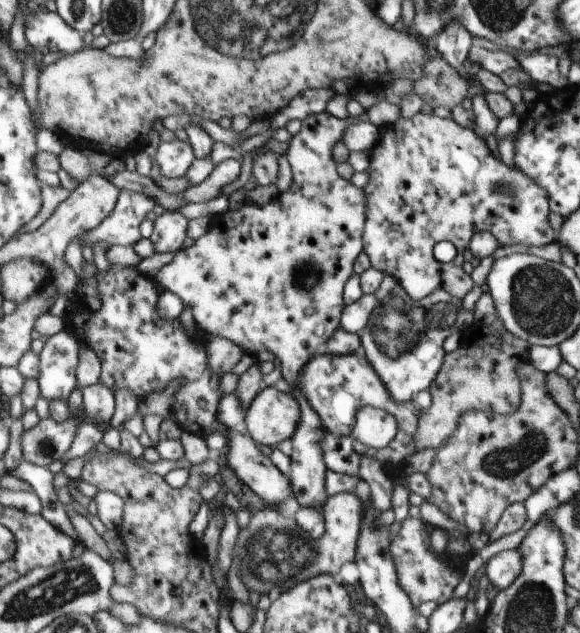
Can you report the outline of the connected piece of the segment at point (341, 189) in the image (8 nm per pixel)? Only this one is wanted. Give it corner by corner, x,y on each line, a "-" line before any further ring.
327,111
307,116
305,120
301,121
299,132
290,138
287,149
283,153
288,160
292,172
290,187
286,191
278,193
269,204
248,205
245,202
238,210
227,210
213,215
210,217
210,229
204,236
196,238
191,247
187,249
181,248
176,251
174,257
153,275
153,279
160,285
162,291
173,292
173,294
176,294
181,299
183,306
185,305
191,308
193,320
197,328
201,329
203,333
228,338
232,340
241,351
248,355
255,356
257,352
267,350
267,352
271,352
273,356
279,358
281,366
279,369
282,378
287,382
289,394
299,403
300,409
299,424
297,424
296,430
290,438
292,450
289,456
290,475
288,476
288,481
291,483
293,502
296,507
315,507
319,512
324,500
327,498
324,491
326,466
324,465
321,448
321,441
324,440
326,429
321,422
319,414
314,411
313,406
309,404
308,400
298,389
297,382
302,369
308,364
307,360
311,360
311,356
317,354
317,346
323,344
325,340
329,340
329,338
331,338
331,332
335,332
335,330
339,328
341,314
345,306
343,299
344,286
347,284
349,276
351,276
351,268
353,268
353,262
355,262
357,254
361,252
361,248
364,248
362,233
364,232
366,222
366,194
362,188
353,186
348,179
342,179
340,175
337,174
336,163
332,158
332,148
333,145
340,140
348,126
356,125
357,123
367,120
368,118
365,112
356,117
347,116
344,119
335,118
335,116
331,116

